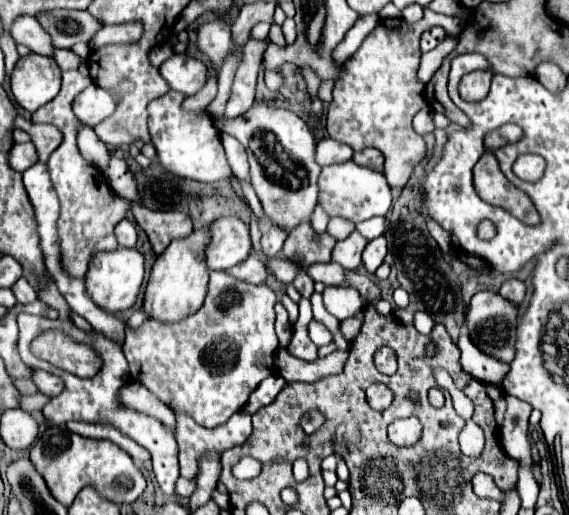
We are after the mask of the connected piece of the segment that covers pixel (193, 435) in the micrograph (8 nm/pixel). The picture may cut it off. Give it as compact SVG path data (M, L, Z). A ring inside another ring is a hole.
M239 410L237 414L233 414L233 418L229 418L229 422L209 430L209 428L203 428L199 426L193 418L189 416L177 416L177 444L179 444L179 470L181 470L181 476L187 478L187 480L195 480L197 474L201 472L201 456L207 454L207 452L225 452L233 446L241 446L251 434L251 416L243 410Z

